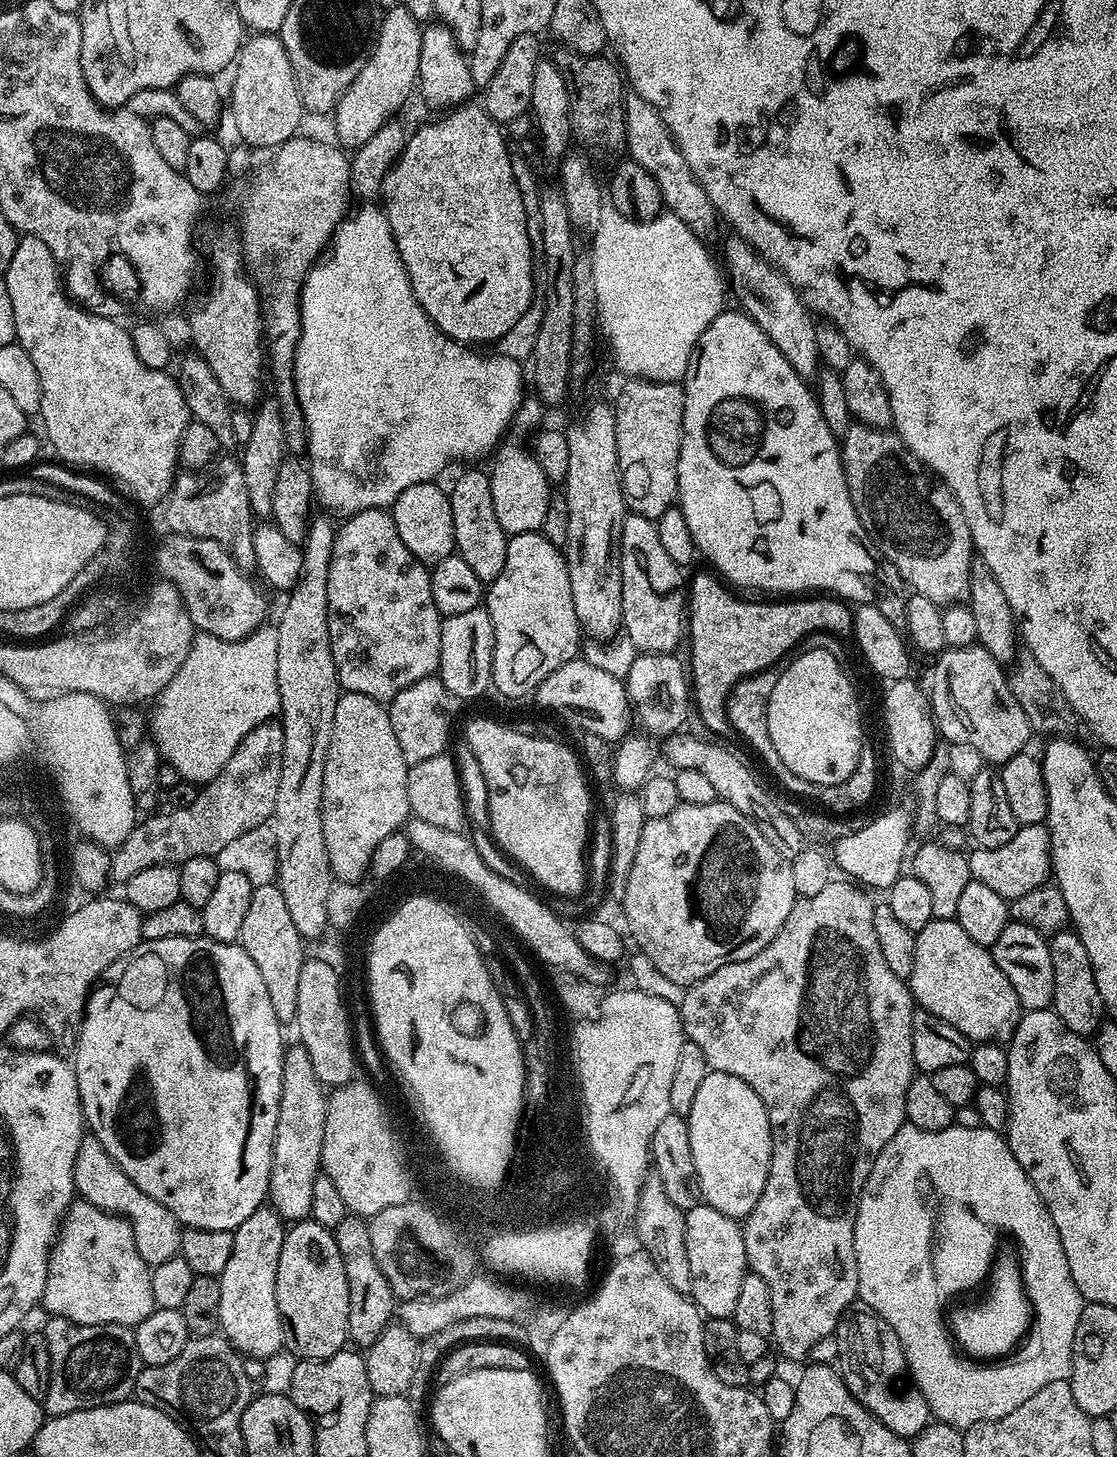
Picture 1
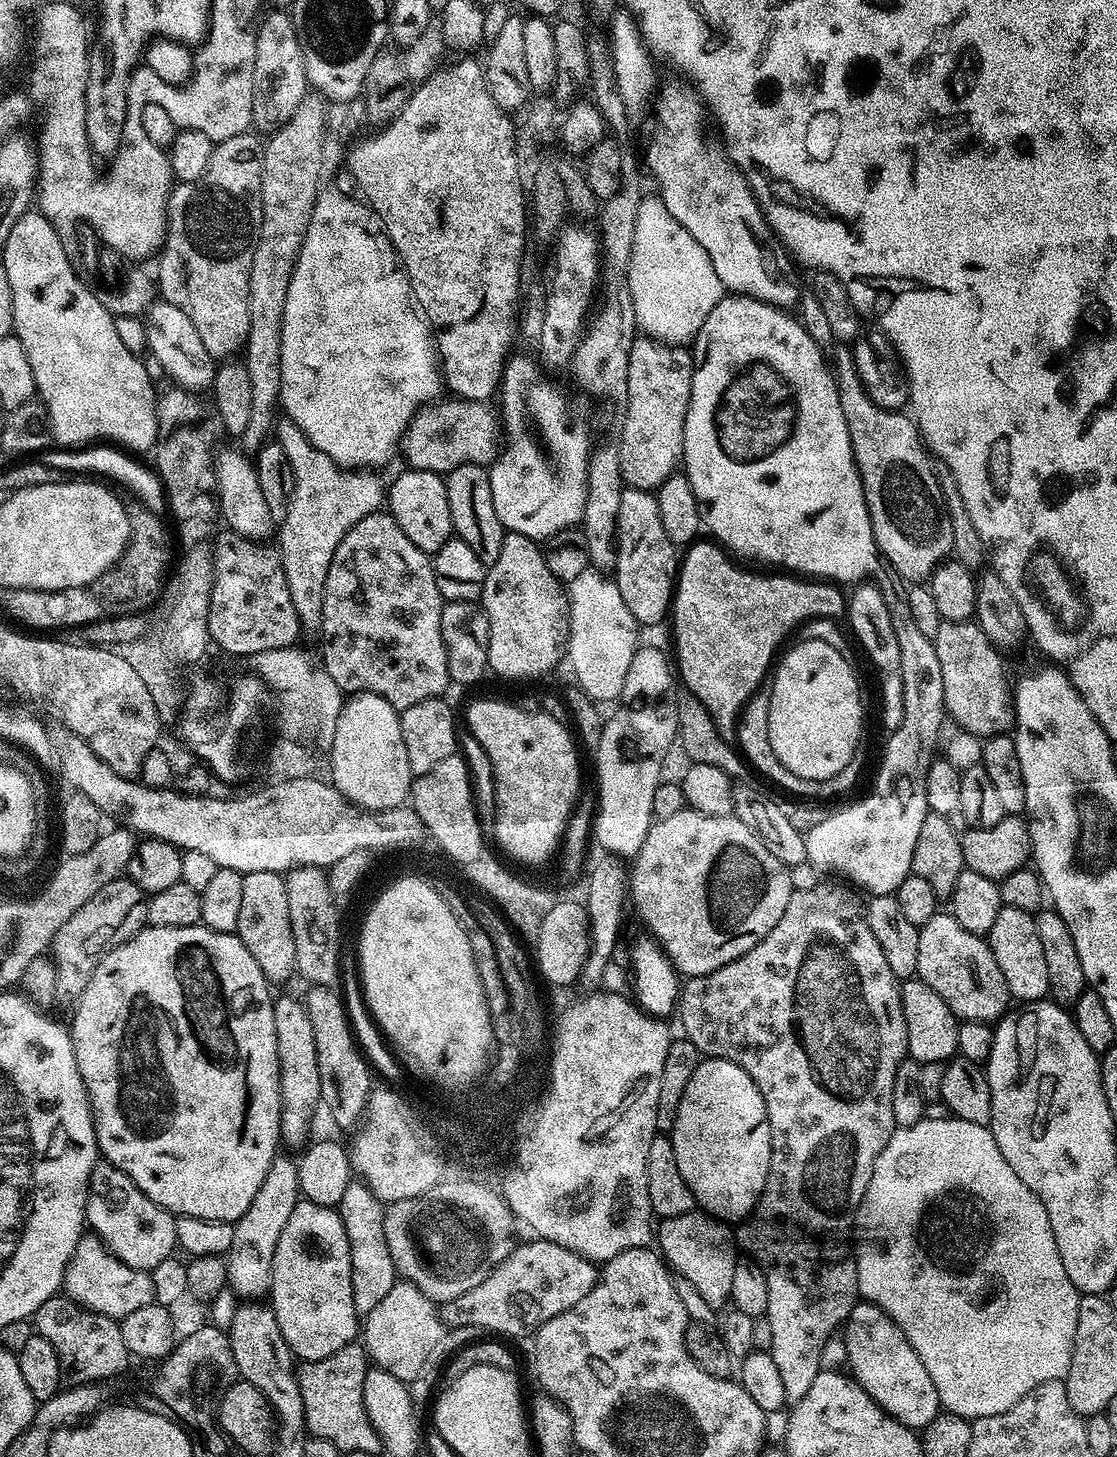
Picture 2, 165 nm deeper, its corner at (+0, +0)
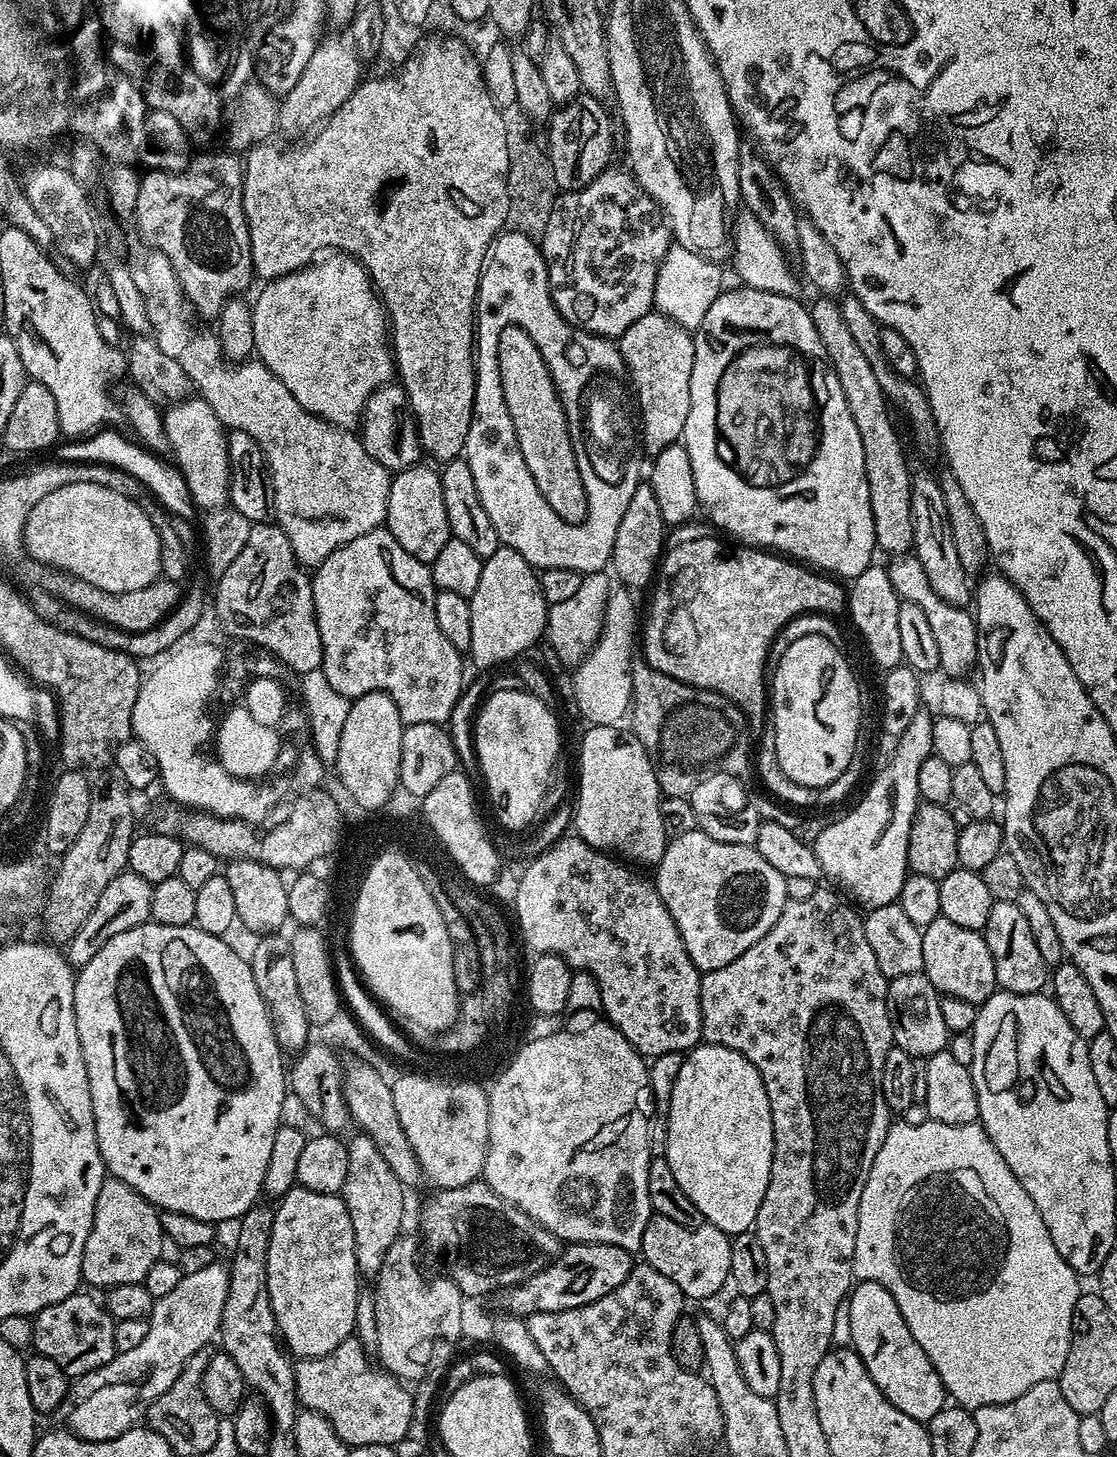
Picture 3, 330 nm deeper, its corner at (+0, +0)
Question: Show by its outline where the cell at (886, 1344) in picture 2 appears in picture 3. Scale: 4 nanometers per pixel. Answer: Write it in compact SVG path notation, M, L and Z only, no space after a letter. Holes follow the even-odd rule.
M869 1280L859 1281L847 1300L850 1310L851 1347L856 1349L880 1393L911 1420L932 1420L934 1414L938 1414L946 1406L944 1383L940 1381L930 1358L926 1358L918 1342L914 1342L898 1310L898 1302L894 1302L888 1290Z

